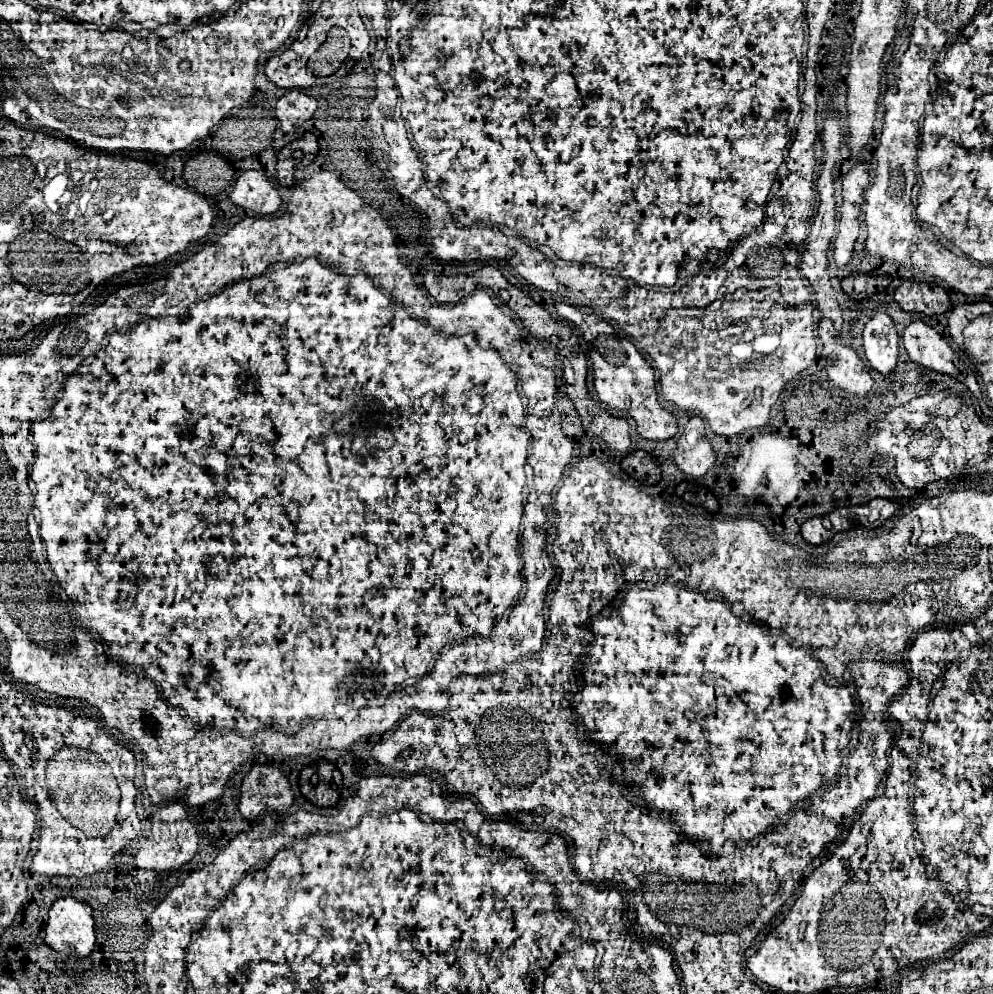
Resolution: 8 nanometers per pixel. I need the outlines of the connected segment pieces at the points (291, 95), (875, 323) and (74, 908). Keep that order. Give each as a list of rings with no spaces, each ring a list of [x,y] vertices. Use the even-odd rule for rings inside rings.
[[[290,90],[276,102],[276,118],[286,134],[294,134],[298,126],[312,118],[314,110],[316,100],[300,90]]]
[[[874,312],[874,316],[864,326],[864,354],[870,362],[870,368],[890,374],[896,368],[900,336],[892,318],[886,312]]]
[[[74,898],[56,900],[50,908],[44,940],[56,952],[66,956],[70,954],[70,944],[74,944],[78,956],[90,956],[96,942],[92,908]]]

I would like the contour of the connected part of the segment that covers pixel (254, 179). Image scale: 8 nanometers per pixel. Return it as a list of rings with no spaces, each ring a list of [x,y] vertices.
[[[246,170],[230,192],[230,202],[256,214],[274,214],[280,208],[280,194],[258,170]]]

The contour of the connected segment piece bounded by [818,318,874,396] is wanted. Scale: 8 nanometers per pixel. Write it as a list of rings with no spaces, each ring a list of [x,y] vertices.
[[[822,318],[818,332],[822,338],[824,346],[822,356],[826,360],[826,370],[830,380],[838,388],[844,388],[846,392],[852,392],[856,396],[870,392],[874,382],[868,374],[868,366],[858,358],[852,346],[842,344],[842,340],[836,336],[834,322],[830,318]]]

